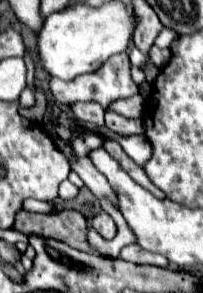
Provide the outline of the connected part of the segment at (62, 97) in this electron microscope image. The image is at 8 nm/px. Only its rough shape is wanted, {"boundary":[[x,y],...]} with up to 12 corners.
{"boundary":[[126,52],[66,83],[50,77],[56,103],[112,101],[138,93]]}

